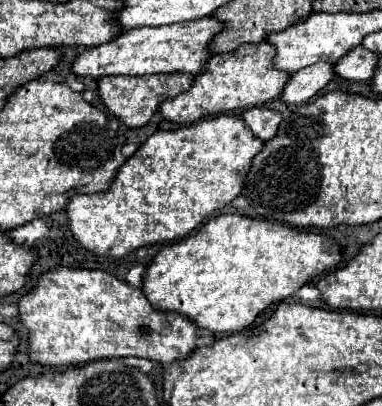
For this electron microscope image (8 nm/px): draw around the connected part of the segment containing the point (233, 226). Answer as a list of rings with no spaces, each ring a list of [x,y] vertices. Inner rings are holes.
[[[219,214],[209,218],[203,228],[191,232],[183,240],[165,246],[143,278],[143,292],[151,304],[159,310],[181,312],[193,320],[199,328],[211,332],[233,334],[251,328],[257,318],[271,306],[289,296],[293,296],[301,286],[309,284],[315,276],[325,270],[335,268],[341,262],[341,246],[329,238],[315,232],[301,232],[287,224],[255,220],[241,214]]]

